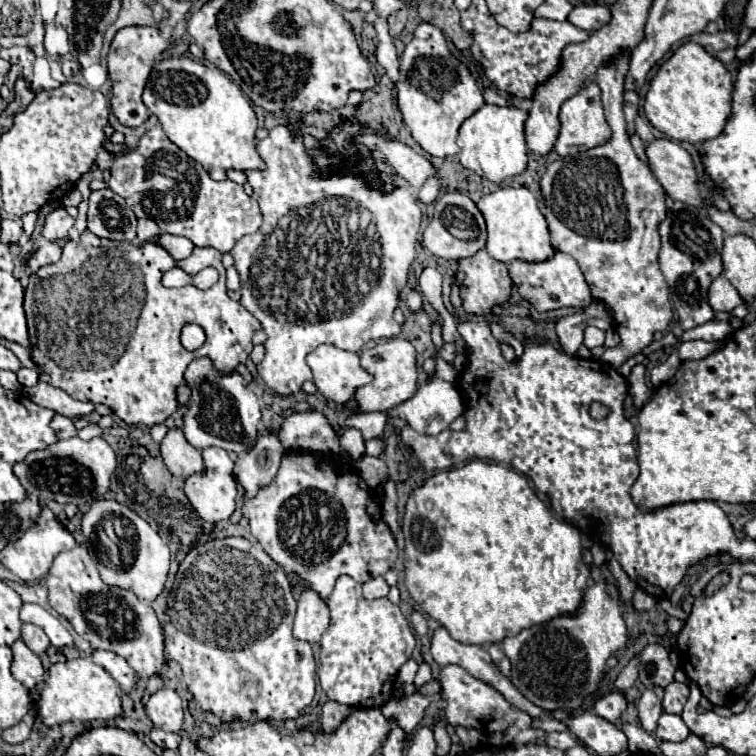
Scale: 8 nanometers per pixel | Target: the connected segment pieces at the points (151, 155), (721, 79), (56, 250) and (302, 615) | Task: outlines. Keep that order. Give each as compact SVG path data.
M160 123L148 127L148 131L140 137L136 151L124 157L116 157L110 171L112 177L108 181L108 187L126 199L126 205L134 211L138 219L150 217L160 225L162 233L186 237L196 247L214 247L220 253L228 253L244 235L256 233L262 223L258 203L244 193L242 185L232 181L212 181L196 161L192 161L184 151L180 151L176 145L172 145L172 141L168 141Z
M684 43L658 69L646 93L648 121L672 141L704 143L718 137L732 111L732 75L724 63L696 43Z
M44 241L40 243L40 247L36 249L36 253L30 257L28 261L28 271L36 273L40 267L44 265L50 265L50 263L56 263L62 255L62 247L58 243L50 243L50 241Z
M306 591L296 597L298 599L298 611L294 619L294 637L298 641L306 641L310 645L320 643L322 635L328 629L330 615L326 601L322 601L316 593Z

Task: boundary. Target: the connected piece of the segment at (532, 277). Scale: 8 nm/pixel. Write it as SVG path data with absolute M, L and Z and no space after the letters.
M556 251L556 255L552 259L542 261L542 263L512 261L508 273L510 273L510 279L516 285L520 297L526 299L540 313L554 311L554 309L560 309L560 307L586 309L592 303L590 287L588 287L584 275L582 275L578 263L572 257L568 257L566 253Z

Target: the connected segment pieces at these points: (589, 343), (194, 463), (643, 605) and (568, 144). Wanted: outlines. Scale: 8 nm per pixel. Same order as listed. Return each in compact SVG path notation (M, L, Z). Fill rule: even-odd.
M588 327L588 329L584 331L584 345L586 345L588 349L592 349L592 347L602 347L602 345L604 345L604 331L600 331L600 329L596 329L596 327Z
M170 429L164 441L160 443L162 459L168 467L168 471L176 477L190 477L194 473L204 471L204 459L198 449L188 445L182 429Z
M638 589L634 593L634 609L636 611L650 611L652 607L656 607L656 599L652 595L648 595L646 591Z
M590 79L590 81L584 83L584 87L574 97L570 97L568 101L562 103L562 109L560 109L560 135L558 135L558 141L554 145L554 151L560 157L574 155L574 153L580 153L580 151L588 151L592 147L604 145L610 139L610 133L612 133L610 125L606 123L606 117L604 117L600 87L594 79Z

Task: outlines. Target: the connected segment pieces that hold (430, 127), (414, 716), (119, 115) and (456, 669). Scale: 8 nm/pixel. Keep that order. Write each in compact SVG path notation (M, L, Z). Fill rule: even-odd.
M430 23L418 25L412 41L406 45L400 57L396 97L402 119L410 127L414 141L432 157L442 159L458 153L456 135L460 125L484 105L484 97L476 85L476 79L468 67L450 53L446 35Z
M414 693L414 695L402 697L402 699L392 699L386 705L382 705L380 709L386 719L398 721L402 725L402 729L406 731L406 735L410 735L422 723L422 715L424 715L424 709L428 707L428 703L430 701L426 701L424 695Z
M124 27L112 39L108 51L108 71L112 79L110 103L112 103L112 113L122 125L138 127L150 117L146 105L142 103L142 91L156 59L160 59L162 53L168 51L170 47L172 47L172 39L164 39L158 27Z
M446 665L440 667L438 681L442 685L442 695L446 699L446 719L452 727L464 725L464 727L474 727L482 733L496 733L504 731L504 743L506 745L524 745L524 743L542 743L544 731L532 729L530 723L532 719L518 709L512 709L510 703L488 683L474 679L466 669L460 665Z

